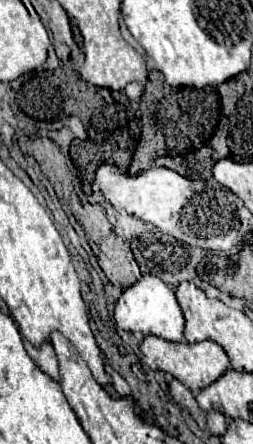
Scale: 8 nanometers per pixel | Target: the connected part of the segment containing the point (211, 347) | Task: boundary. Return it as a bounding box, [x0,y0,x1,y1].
[141,336,229,394]

